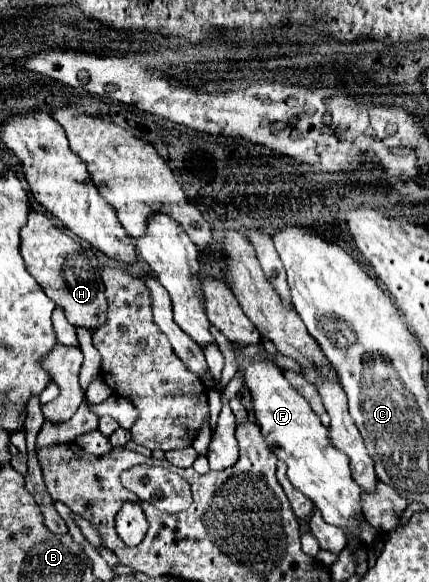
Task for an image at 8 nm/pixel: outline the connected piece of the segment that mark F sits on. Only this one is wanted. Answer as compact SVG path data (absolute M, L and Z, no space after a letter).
M232 343L232 349L236 353L242 381L252 395L256 423L262 429L266 445L278 459L286 463L288 479L296 489L314 501L326 523L332 523L336 527L352 527L358 535L360 521L356 519L356 515L362 513L362 507L358 505L362 489L352 479L348 457L330 445L326 427L322 425L320 417L310 409L310 405L286 381L282 371L272 361L256 361L250 355L242 355L244 345L238 343Z

